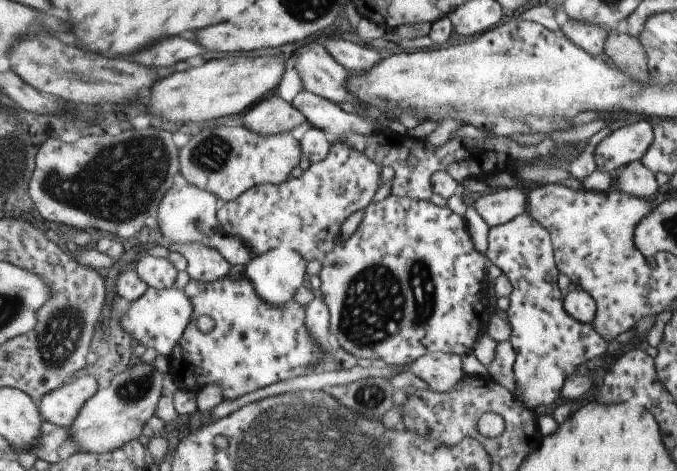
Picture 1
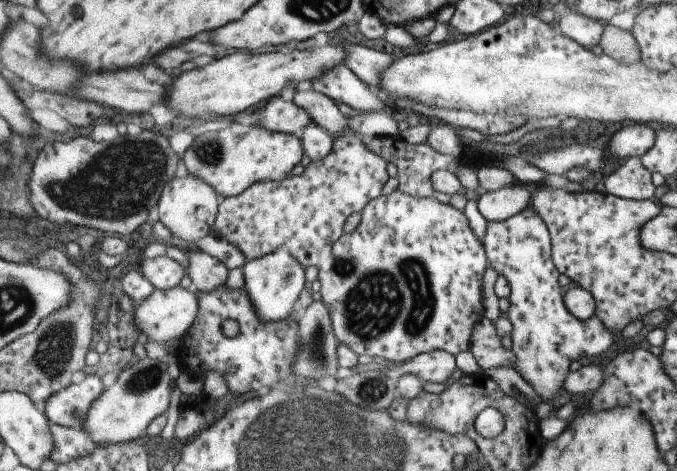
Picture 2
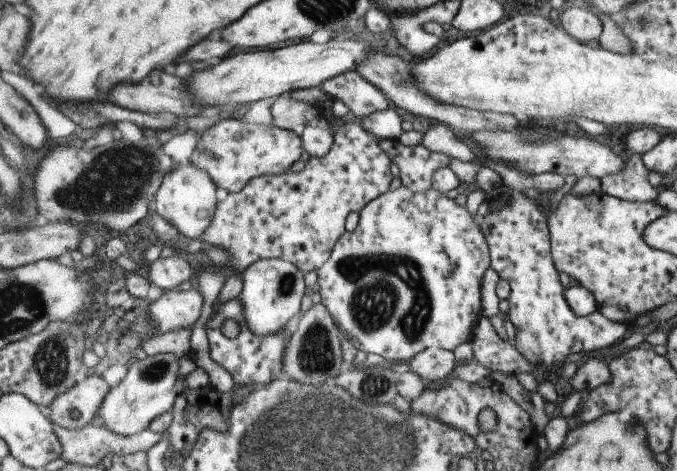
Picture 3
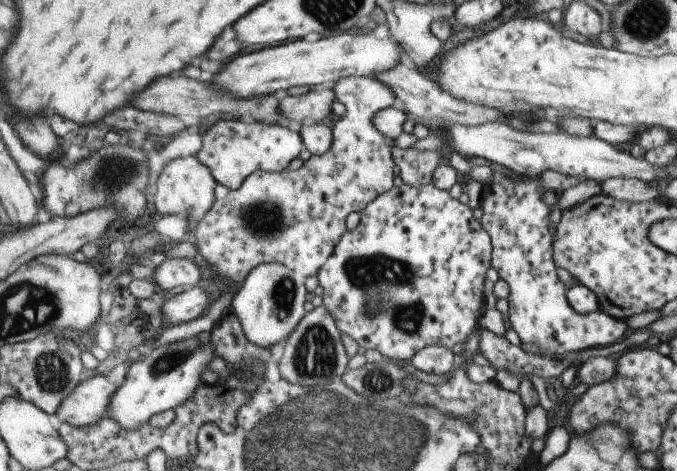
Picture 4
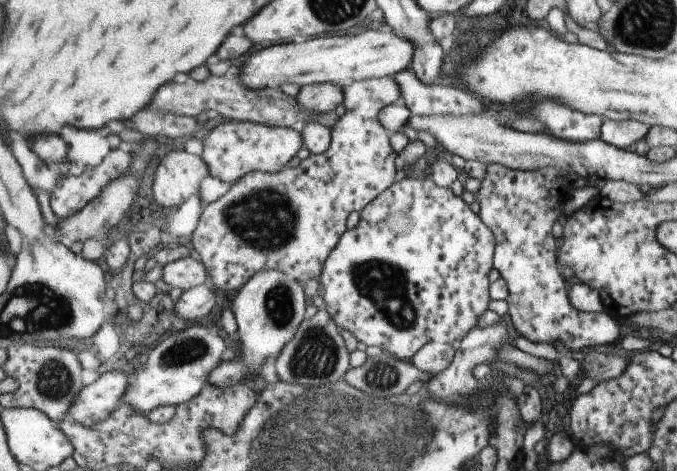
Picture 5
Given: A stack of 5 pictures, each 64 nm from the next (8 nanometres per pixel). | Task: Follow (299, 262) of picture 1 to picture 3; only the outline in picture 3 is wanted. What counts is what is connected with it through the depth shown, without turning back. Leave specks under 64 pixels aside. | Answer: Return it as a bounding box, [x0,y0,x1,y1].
[238,258,308,336]

